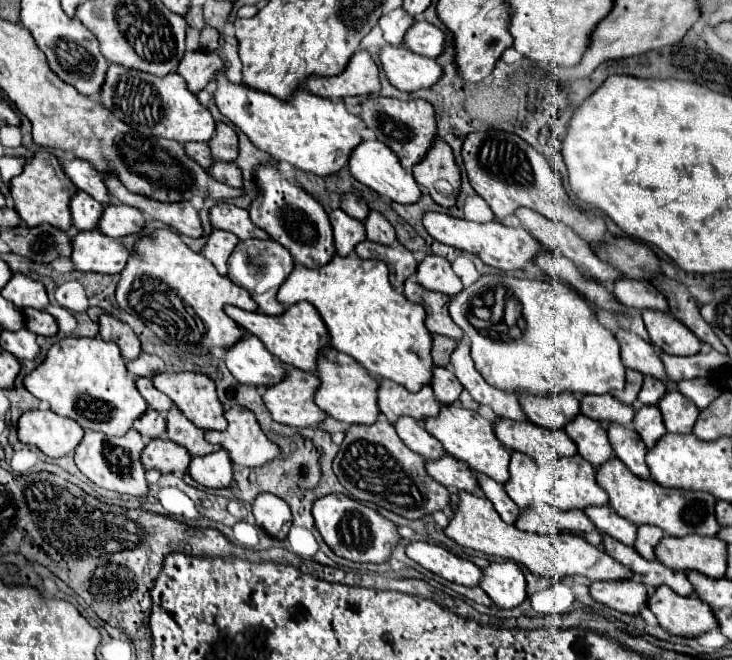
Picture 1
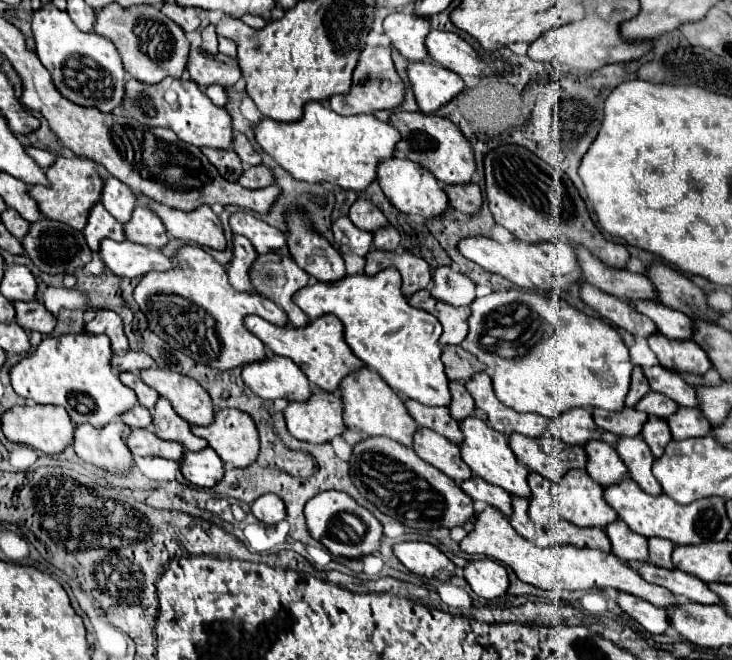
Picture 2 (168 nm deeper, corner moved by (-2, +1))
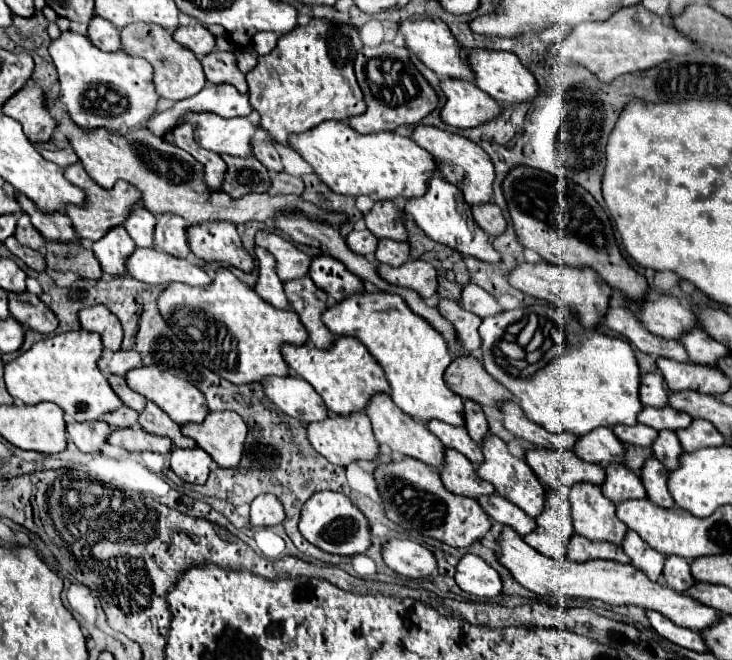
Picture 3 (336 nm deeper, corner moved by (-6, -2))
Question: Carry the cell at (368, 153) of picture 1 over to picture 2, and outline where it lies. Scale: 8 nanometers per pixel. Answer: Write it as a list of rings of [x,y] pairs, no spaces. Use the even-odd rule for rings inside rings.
[[[389,159],[387,163],[379,165],[379,185],[387,199],[407,215],[421,215],[423,219],[435,219],[441,217],[449,209],[449,199],[443,191],[443,185],[427,173],[419,163],[407,161],[407,159]]]

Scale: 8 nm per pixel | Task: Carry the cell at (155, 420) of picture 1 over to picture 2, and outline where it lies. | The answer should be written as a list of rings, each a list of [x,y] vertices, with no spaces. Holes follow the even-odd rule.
[[[141,405],[131,407],[131,411],[125,411],[119,419],[121,419],[123,423],[127,423],[131,429],[139,429],[139,427],[149,429],[149,427],[151,427],[151,415],[149,415],[149,411],[147,411],[145,407],[141,407]]]

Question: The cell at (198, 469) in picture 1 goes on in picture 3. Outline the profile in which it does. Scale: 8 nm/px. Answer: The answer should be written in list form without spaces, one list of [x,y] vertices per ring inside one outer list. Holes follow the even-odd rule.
[[[173,448],[171,450],[171,470],[189,484],[205,484],[211,472],[211,458],[201,448]]]

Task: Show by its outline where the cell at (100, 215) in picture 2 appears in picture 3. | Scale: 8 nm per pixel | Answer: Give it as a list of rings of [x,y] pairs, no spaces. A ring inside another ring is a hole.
[[[123,226],[111,228],[101,240],[93,242],[93,252],[101,262],[101,268],[109,274],[123,274],[125,258],[133,250],[135,250],[135,242]]]

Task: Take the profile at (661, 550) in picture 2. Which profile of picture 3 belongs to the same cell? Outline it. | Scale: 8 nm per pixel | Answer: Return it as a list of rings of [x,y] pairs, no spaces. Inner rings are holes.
[[[667,556],[663,574],[665,574],[669,586],[677,592],[685,592],[695,582],[691,576],[691,570],[689,570],[689,562],[679,556]]]

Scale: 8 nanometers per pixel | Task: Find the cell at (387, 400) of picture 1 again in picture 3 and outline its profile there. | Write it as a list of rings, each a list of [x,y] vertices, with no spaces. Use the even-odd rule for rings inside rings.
[[[429,420],[427,422],[429,432],[433,432],[447,448],[453,448],[457,452],[461,452],[463,456],[467,456],[473,464],[481,462],[481,448],[477,448],[479,444],[475,444],[465,426],[451,426],[447,422],[439,422],[439,420]]]

